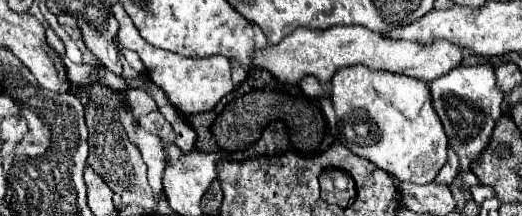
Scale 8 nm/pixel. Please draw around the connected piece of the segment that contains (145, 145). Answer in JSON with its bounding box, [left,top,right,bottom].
[120,109,168,193]

